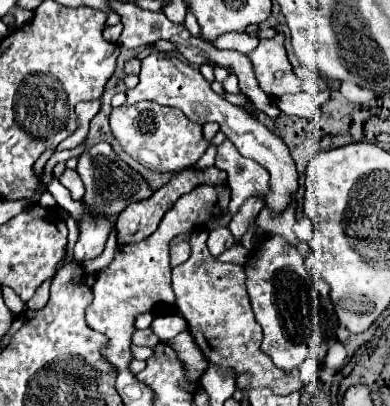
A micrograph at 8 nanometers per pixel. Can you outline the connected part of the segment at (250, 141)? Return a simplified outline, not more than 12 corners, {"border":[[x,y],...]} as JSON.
{"border":[[143,58],[125,106],[153,100],[197,124],[217,122],[241,156],[269,172],[265,206],[297,192],[285,142],[231,106],[187,62]]}

